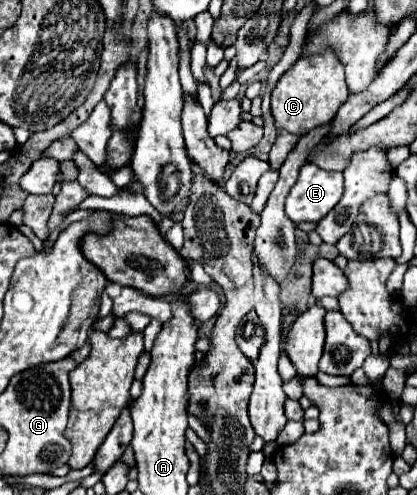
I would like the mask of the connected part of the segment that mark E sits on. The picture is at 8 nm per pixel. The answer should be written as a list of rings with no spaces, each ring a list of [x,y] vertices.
[[[306,163],[300,169],[298,181],[286,197],[286,215],[294,223],[318,223],[340,201],[344,177],[336,171],[324,171],[318,165]]]

